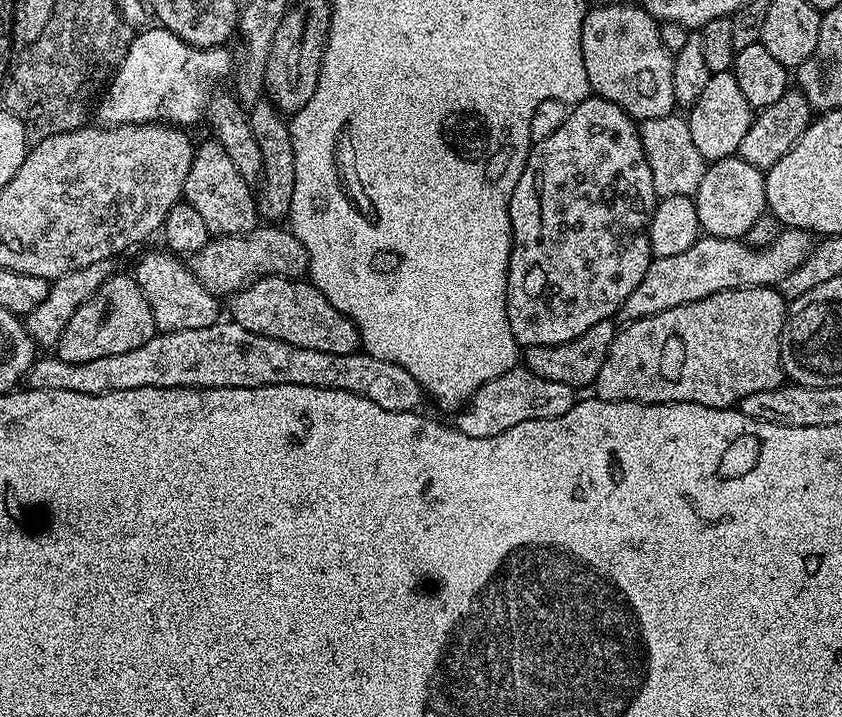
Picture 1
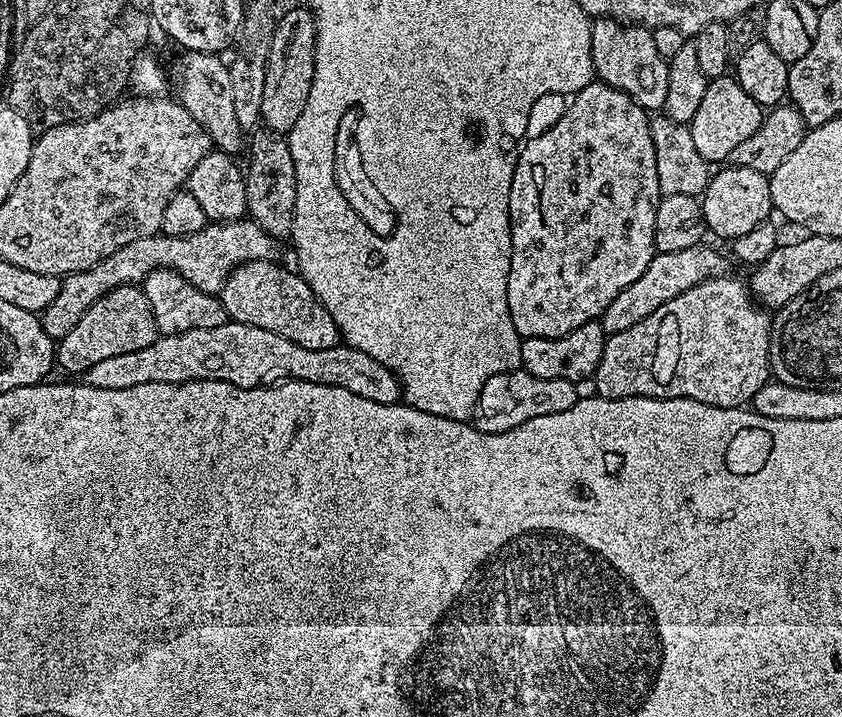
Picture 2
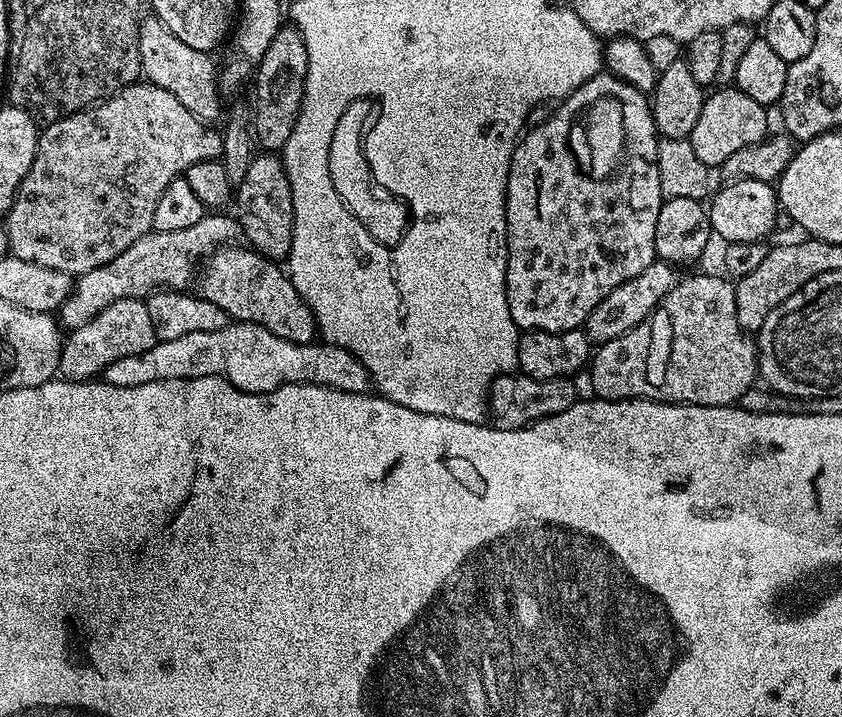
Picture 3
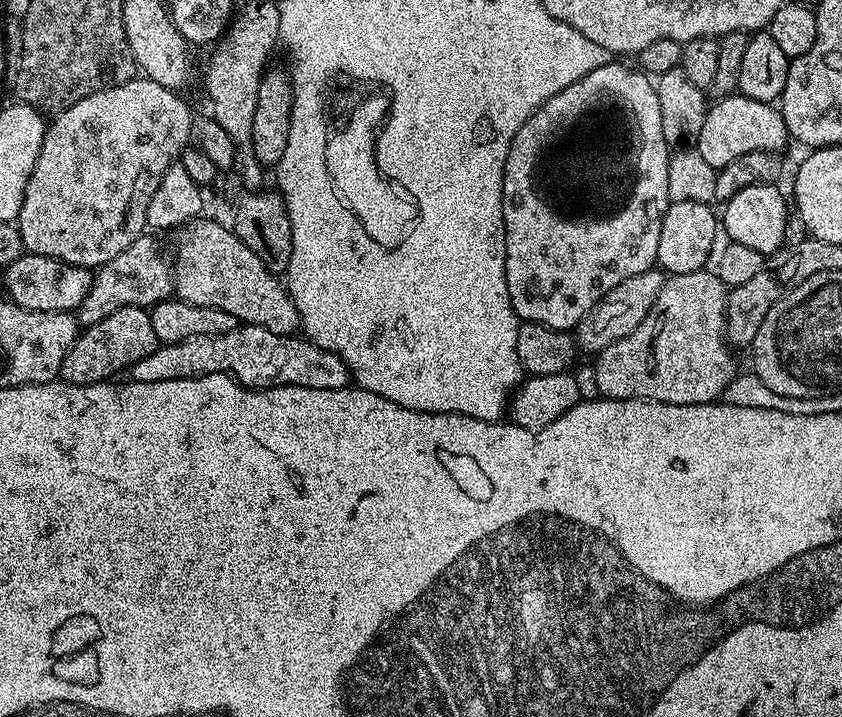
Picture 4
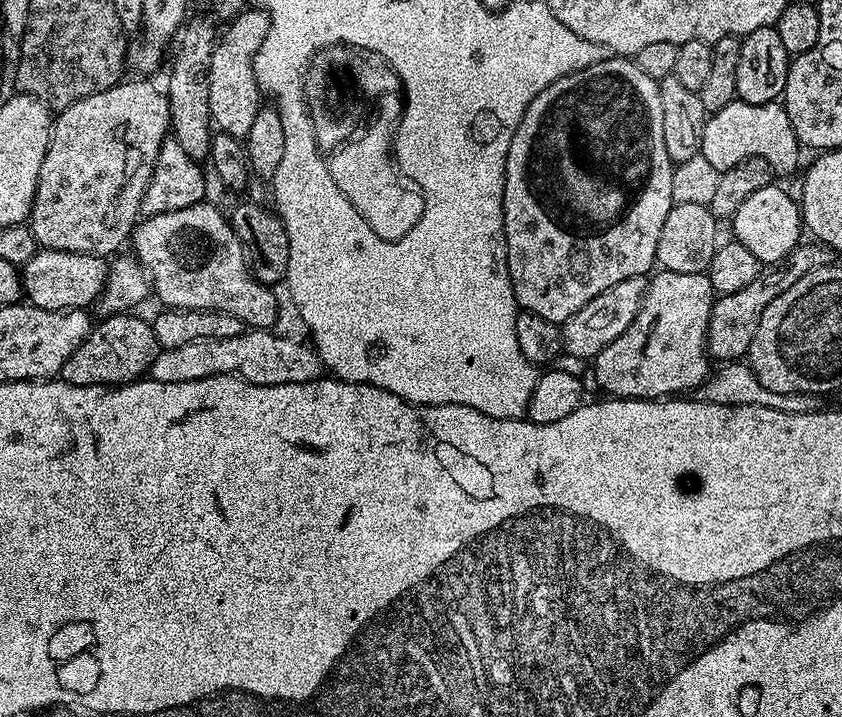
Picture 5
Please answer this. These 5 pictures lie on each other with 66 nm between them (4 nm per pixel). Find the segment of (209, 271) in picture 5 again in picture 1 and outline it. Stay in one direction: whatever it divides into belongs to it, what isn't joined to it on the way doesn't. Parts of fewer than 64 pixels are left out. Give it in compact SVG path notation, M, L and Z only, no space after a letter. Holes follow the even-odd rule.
M264 276L261 280L255 280L253 284L247 284L243 290L237 292L235 296L231 297L230 304L232 304L232 316L230 316L231 323L242 326L246 330L250 330L254 334L262 334L266 338L274 338L286 342L290 346L298 346L302 350L314 350L322 354L350 354L357 351L361 347L360 332L354 326L354 322L350 318L346 318L338 310L334 310L334 306L330 306L330 302L326 302L324 295L314 287L307 279L304 278L289 278L287 276Z

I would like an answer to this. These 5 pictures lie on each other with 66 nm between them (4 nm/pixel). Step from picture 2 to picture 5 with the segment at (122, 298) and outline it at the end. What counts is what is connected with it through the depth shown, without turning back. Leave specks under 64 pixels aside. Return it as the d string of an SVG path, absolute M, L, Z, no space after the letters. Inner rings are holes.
M140 314L103 317L84 339L82 346L66 358L59 379L74 386L119 386L141 379L162 349L158 338L154 338L151 323L136 315Z

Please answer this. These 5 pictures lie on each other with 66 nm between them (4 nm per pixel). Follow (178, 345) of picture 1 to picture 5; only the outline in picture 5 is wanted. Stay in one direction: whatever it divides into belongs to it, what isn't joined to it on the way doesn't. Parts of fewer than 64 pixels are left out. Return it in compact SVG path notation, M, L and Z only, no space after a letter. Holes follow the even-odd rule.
M246 330L241 336L234 338L202 338L194 342L186 342L186 346L177 348L165 348L156 355L156 360L150 369L151 379L158 382L194 382L211 376L226 376L235 374L248 384L305 384L311 380L319 380L322 376L320 356L316 349L307 343L299 344L288 336L275 336L272 330Z

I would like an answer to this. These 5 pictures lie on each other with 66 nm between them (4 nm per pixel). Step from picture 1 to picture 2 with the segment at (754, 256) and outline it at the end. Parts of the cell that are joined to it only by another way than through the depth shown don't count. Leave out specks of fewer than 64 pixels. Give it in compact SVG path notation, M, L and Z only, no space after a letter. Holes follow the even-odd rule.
M701 242L690 246L686 250L670 250L669 252L657 252L652 257L650 266L646 266L642 278L630 282L610 306L599 318L600 325L604 327L608 336L618 334L622 330L630 330L630 326L638 326L642 318L654 314L658 306L666 306L670 298L678 298L678 294L686 294L694 286L698 286L707 280L713 280L716 276L725 275L724 260L712 248L707 248L707 243Z

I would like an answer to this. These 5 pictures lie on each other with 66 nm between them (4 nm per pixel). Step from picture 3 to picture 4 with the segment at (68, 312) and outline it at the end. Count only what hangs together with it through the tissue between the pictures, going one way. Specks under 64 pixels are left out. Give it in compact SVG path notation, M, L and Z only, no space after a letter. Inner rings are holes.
M151 235L139 236L134 242L130 242L130 246L126 246L126 250L122 250L122 254L118 254L118 258L110 258L110 262L95 269L90 290L86 294L86 298L82 298L80 307L74 313L81 329L102 322L102 318L110 318L110 314L114 314L114 310L151 309L152 305L157 304L159 300L169 299L173 295L173 265L170 263L169 257L167 260L160 253L160 248Z

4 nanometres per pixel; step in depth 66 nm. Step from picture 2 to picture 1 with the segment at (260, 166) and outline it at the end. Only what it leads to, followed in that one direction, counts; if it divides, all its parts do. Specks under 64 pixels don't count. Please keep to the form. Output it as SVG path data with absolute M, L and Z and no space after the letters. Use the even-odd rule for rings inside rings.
M261 98L248 112L250 130L254 130L254 138L262 150L264 169L260 182L255 189L256 211L265 221L280 222L285 219L290 210L290 202L294 198L294 142L292 130L285 113L277 110L272 101ZM281 219L281 220L280 220Z

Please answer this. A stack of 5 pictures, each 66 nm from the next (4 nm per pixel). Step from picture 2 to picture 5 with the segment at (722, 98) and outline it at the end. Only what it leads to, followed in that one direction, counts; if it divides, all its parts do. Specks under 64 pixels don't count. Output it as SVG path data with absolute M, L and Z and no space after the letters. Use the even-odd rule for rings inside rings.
M739 98L705 119L702 130L700 155L704 156L720 173L730 166L738 166L746 158L762 158L770 162L773 173L788 176L800 164L802 145L790 126L783 103L751 104Z

